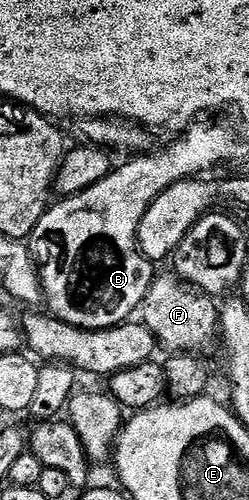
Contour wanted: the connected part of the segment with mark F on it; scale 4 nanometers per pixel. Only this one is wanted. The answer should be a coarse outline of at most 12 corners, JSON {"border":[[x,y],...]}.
{"border":[[160,273],[139,311],[158,345],[186,354],[217,336],[216,301]]}

